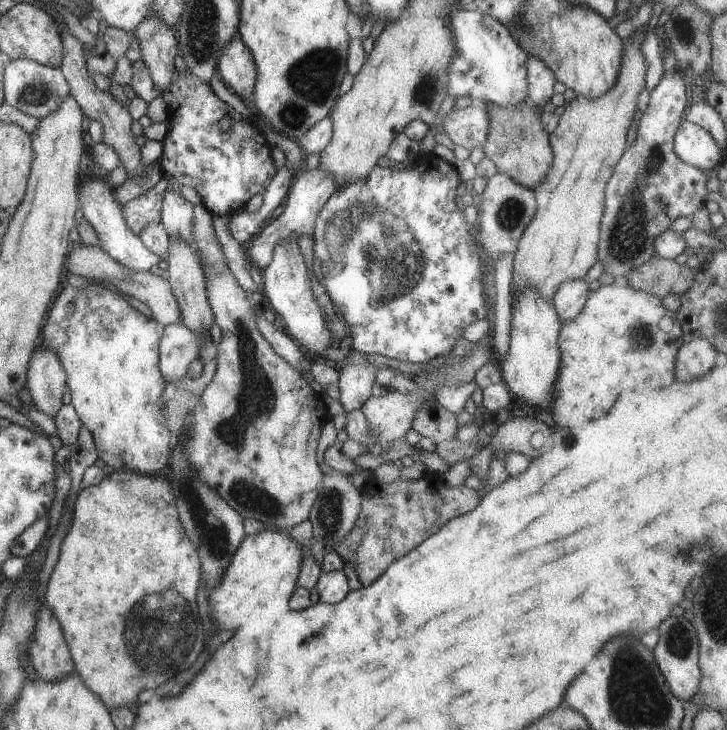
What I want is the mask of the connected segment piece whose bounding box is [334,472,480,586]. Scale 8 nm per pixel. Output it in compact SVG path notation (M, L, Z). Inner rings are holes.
M426 472L419 479L401 481L383 484L376 480L376 477L370 478L364 484L364 490L361 489L361 509L354 528L342 540L334 542L334 551L342 556L345 563L348 562L354 566L362 586L368 586L371 582L378 580L395 560L414 550L452 518L468 514L480 500L477 490L470 490L466 485L458 485L456 488L447 485L442 473Z

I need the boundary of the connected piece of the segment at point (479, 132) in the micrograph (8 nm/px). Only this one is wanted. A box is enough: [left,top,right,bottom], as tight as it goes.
[444,105,490,150]

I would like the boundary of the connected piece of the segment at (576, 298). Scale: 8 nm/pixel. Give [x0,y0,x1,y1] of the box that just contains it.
[552,277,590,323]

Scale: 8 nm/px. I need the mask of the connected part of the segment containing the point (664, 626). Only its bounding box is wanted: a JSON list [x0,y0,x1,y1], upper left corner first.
[652,616,700,702]

